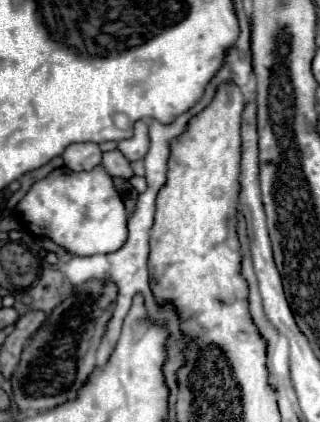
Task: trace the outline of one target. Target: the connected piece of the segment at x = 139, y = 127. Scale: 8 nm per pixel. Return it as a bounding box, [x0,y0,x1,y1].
[117,119,149,161]

